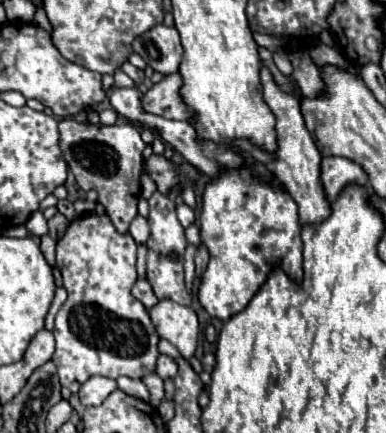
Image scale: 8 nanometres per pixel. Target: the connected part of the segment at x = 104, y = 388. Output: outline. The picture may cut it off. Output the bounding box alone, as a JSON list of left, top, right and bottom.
[78,377,116,407]

